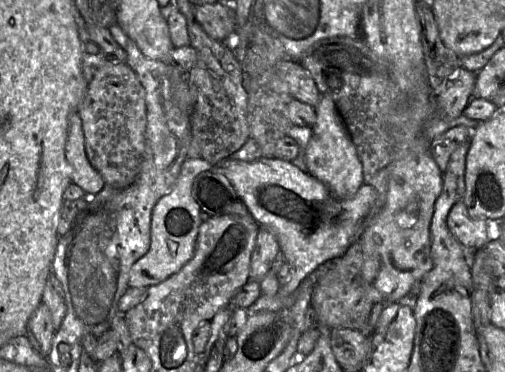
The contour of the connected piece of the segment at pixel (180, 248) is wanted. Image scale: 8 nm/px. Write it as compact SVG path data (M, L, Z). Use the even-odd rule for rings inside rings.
M187 157L172 190L153 208L151 219L151 244L149 251L135 262L130 271L129 287L151 287L178 272L194 255L196 240L203 220L210 217L202 213L192 195L192 184L197 175L214 166L202 157Z

